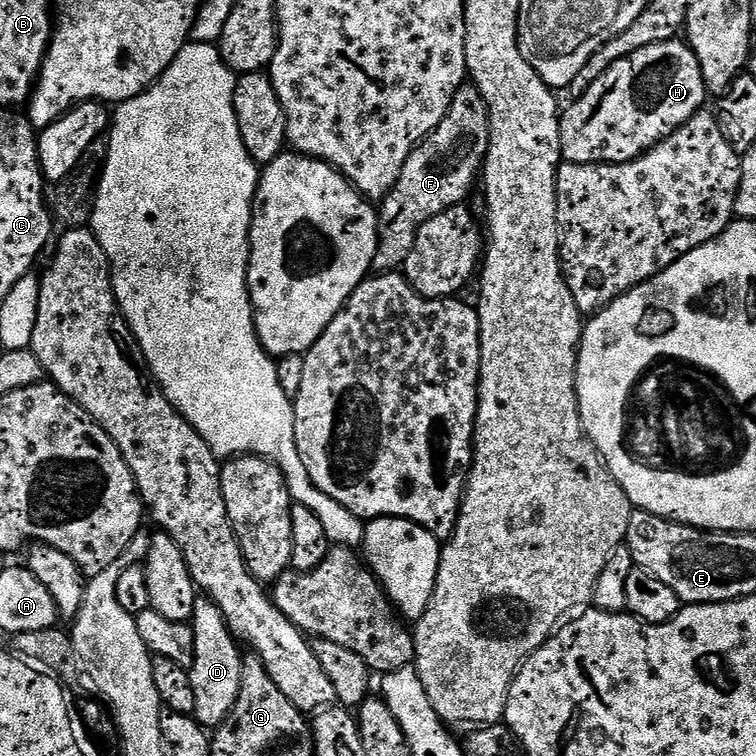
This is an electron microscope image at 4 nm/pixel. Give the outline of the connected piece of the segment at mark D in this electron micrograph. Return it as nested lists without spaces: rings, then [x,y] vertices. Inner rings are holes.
[[[197,599],[190,621],[194,630],[194,662],[188,677],[194,686],[194,715],[206,730],[215,730],[234,710],[242,686],[244,656],[241,645],[232,636],[222,618],[222,610],[213,600]]]

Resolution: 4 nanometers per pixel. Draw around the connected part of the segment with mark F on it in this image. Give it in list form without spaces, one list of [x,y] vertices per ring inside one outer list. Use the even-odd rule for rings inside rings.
[[[470,82],[465,83],[464,87],[457,90],[454,98],[450,102],[450,110],[446,110],[446,118],[442,118],[442,122],[438,122],[438,126],[421,142],[421,144],[411,152],[410,158],[406,160],[403,166],[402,174],[399,175],[398,182],[388,191],[387,196],[384,197],[382,203],[378,208],[378,215],[380,218],[380,225],[378,226],[378,250],[374,254],[374,262],[372,263],[373,269],[377,273],[383,274],[385,272],[395,272],[403,269],[404,260],[410,258],[410,250],[414,250],[414,238],[418,238],[418,230],[422,226],[426,226],[426,222],[430,222],[430,218],[434,218],[438,214],[442,214],[442,210],[450,210],[451,208],[463,205],[464,200],[472,192],[472,187],[477,187],[478,181],[481,179],[484,171],[484,159],[488,153],[488,143],[490,142],[490,118],[488,117],[488,107],[482,98],[482,94]]]

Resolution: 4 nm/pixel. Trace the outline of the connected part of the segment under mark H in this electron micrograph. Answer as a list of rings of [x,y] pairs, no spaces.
[[[683,39],[667,40],[666,42],[654,42],[654,46],[642,46],[642,50],[634,50],[626,58],[614,62],[601,74],[582,95],[571,101],[569,108],[563,109],[560,118],[560,155],[570,164],[628,164],[631,160],[637,160],[639,156],[650,151],[655,144],[660,144],[670,134],[674,134],[683,124],[688,124],[690,118],[705,107],[704,100],[709,99],[708,91],[702,78],[702,66],[698,64],[698,58],[694,50]]]

